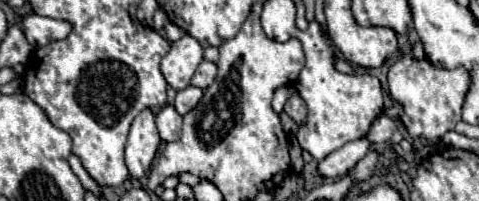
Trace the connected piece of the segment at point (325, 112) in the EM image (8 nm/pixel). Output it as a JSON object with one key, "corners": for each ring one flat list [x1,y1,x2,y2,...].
{"corners":[[311,21,305,31,299,31,297,39,303,45,307,63,299,73,295,89,305,99,309,109,307,121,297,131,297,141,303,151,321,161,329,153,341,149,345,143,367,135,375,117,383,113,383,89,377,77,367,73,345,75,335,69,337,47,329,39,327,27,321,27,317,21]]}

